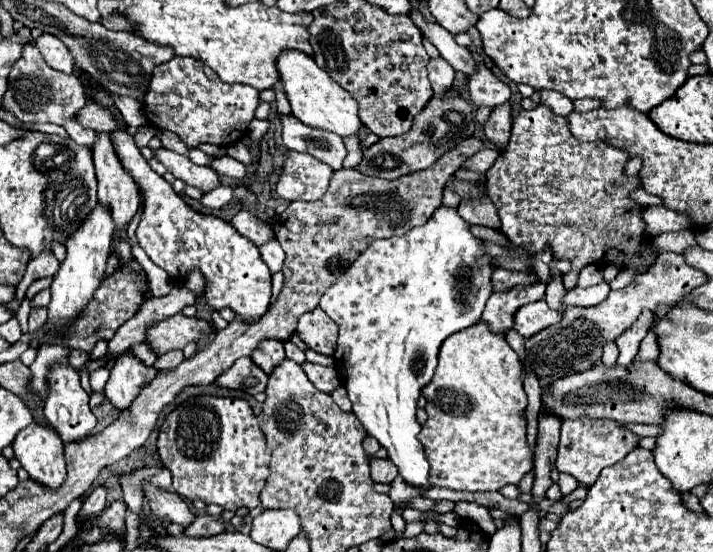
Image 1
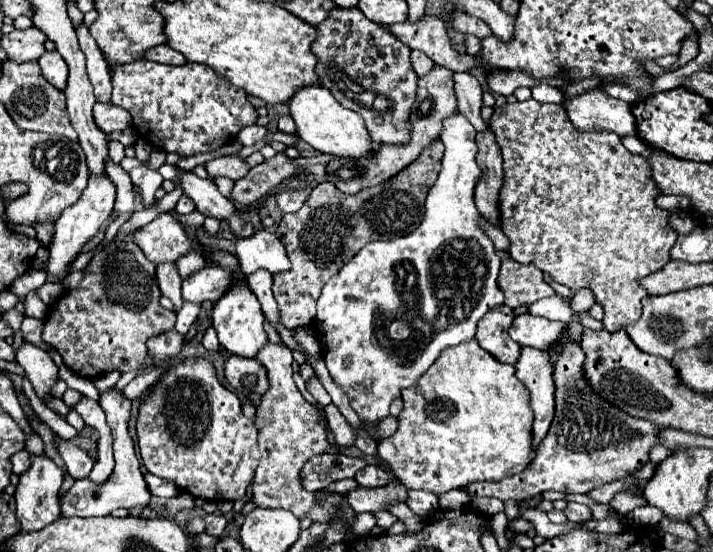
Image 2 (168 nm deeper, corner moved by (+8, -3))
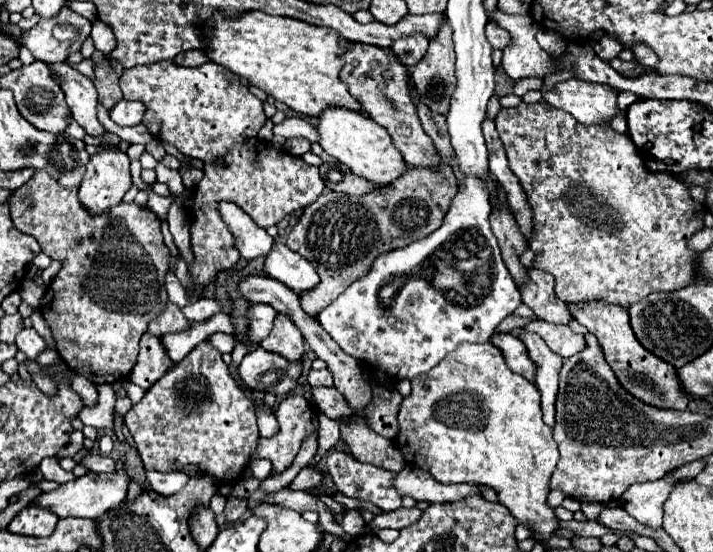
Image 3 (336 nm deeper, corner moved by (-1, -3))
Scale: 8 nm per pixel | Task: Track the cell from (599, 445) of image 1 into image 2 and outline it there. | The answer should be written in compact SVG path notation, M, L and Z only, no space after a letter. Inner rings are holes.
M580 289L574 293L572 297L572 321L568 325L568 345L564 345L564 349L560 349L558 359L554 363L554 385L556 385L556 413L548 431L548 437L544 437L544 443L540 443L540 449L536 449L536 457L532 459L532 463L528 465L528 469L524 469L522 473L502 479L502 481L478 481L472 485L466 485L464 489L468 489L470 499L476 497L498 497L502 501L522 501L526 497L534 497L540 495L544 491L562 491L562 493L588 493L604 483L612 483L616 479L622 479L626 475L632 475L636 471L640 471L648 459L650 459L650 449L658 443L658 435L662 431L662 427L656 427L652 421L648 419L638 419L632 417L628 413L624 413L622 409L616 409L614 405L610 405L608 401L604 401L602 397L598 397L598 393L592 393L592 387L588 385L588 381L584 381L584 351L580 347L580 335L584 331L582 323L578 321L578 315L586 309L590 309L594 305L594 295L588 289Z

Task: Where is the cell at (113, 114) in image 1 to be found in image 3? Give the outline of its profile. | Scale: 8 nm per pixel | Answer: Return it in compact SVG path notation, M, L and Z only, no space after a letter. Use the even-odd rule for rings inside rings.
M119 101L111 107L109 115L111 119L121 125L121 127L131 127L131 125L139 125L145 113L145 105L139 105L139 101Z

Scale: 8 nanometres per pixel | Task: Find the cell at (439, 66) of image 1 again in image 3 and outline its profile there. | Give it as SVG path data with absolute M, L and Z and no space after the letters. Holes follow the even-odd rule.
M413 35L413 37L405 37L401 41L395 41L391 45L391 49L401 57L401 61L405 61L405 65L415 67L427 53L429 49L429 41L421 35Z

